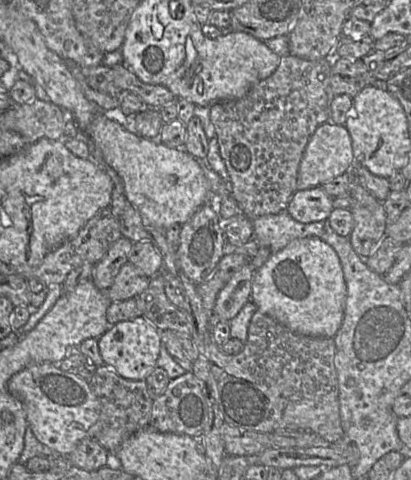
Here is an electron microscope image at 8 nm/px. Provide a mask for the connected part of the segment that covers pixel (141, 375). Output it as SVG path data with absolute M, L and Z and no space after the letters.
M144 316L111 325L98 338L98 348L104 365L112 368L125 379L132 381L145 380L158 367L157 360L162 342L160 332Z

